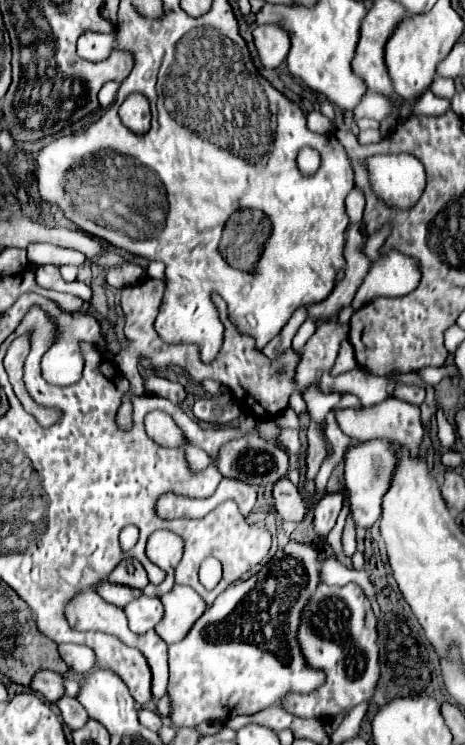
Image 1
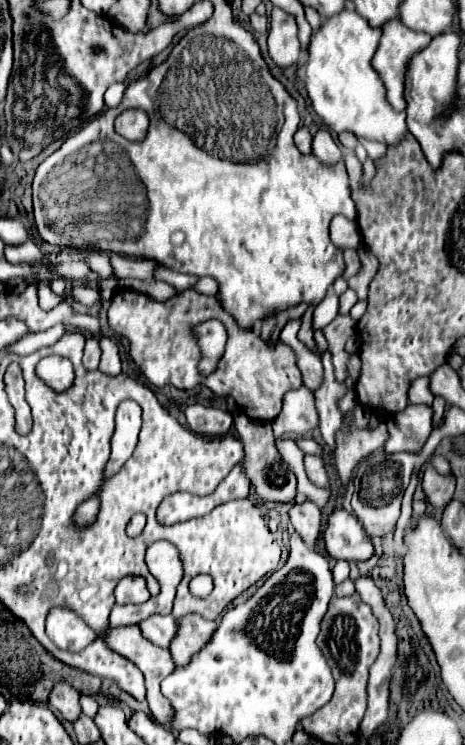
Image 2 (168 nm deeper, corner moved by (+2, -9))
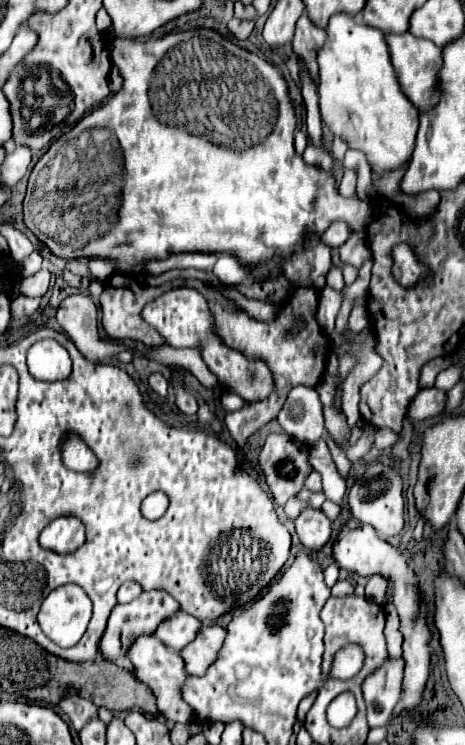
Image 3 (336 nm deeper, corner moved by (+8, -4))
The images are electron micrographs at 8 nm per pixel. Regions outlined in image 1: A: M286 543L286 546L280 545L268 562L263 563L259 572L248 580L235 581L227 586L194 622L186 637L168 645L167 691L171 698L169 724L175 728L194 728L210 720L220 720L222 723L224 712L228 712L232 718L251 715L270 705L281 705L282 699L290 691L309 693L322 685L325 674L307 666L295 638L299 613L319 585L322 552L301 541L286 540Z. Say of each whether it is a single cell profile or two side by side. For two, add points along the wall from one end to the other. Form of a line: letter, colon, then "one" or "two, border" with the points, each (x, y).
A: one

